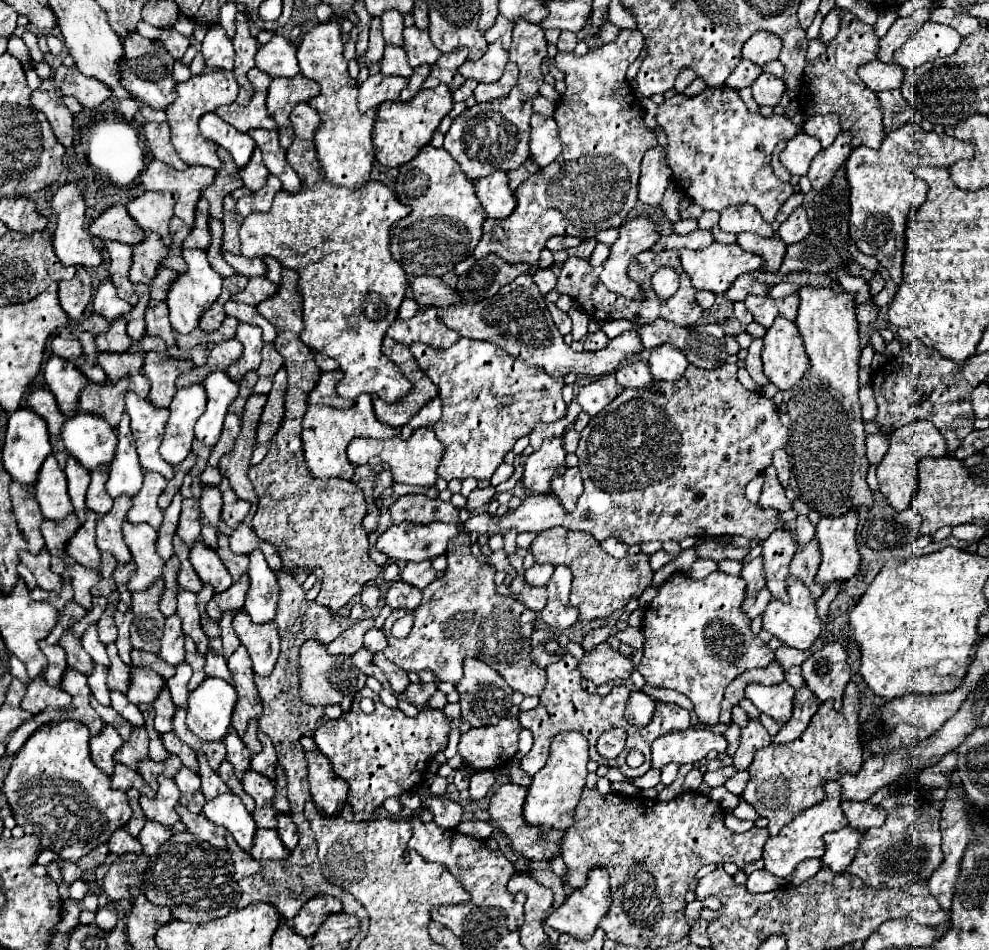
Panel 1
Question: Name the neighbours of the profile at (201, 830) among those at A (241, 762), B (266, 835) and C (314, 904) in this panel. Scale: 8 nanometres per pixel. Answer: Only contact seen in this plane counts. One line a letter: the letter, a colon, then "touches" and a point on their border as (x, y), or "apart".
A: apart
B: apart
C: apart

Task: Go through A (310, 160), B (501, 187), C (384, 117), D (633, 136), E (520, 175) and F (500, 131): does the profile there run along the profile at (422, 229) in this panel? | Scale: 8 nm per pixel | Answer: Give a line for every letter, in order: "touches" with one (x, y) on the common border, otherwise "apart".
A: touches (390, 230)
B: touches (478, 199)
C: touches (415, 155)
D: touches (481, 235)
E: apart
F: touches (457, 164)

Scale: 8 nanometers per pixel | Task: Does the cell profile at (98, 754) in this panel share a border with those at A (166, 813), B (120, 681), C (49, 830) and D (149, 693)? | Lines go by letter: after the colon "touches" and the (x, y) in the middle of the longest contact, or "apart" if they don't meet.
A: apart
B: apart
C: touches (93, 761)
D: apart

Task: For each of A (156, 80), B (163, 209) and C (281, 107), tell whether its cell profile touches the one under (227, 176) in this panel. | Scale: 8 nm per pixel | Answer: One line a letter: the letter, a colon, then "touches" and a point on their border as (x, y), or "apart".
A: apart
B: apart
C: apart

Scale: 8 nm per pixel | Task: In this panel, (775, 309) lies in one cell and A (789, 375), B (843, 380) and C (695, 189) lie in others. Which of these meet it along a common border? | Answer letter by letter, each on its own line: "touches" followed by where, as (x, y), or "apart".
A: touches (782, 317)
B: touches (798, 306)
C: apart

